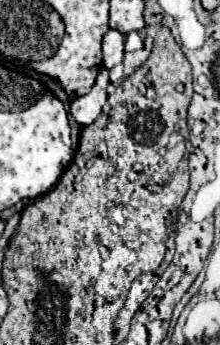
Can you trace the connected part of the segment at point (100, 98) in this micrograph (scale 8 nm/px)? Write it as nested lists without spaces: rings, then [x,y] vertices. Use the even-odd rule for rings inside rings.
[[[102,67],[100,73],[98,73],[98,77],[96,77],[96,83],[94,83],[92,91],[90,91],[88,95],[78,97],[78,99],[70,105],[70,113],[72,113],[72,117],[74,117],[80,125],[90,125],[90,123],[98,117],[98,113],[102,111],[102,107],[106,105],[106,97],[108,97],[106,87],[108,87],[108,83],[110,83],[108,75],[110,75],[110,71],[108,71],[106,67]]]

